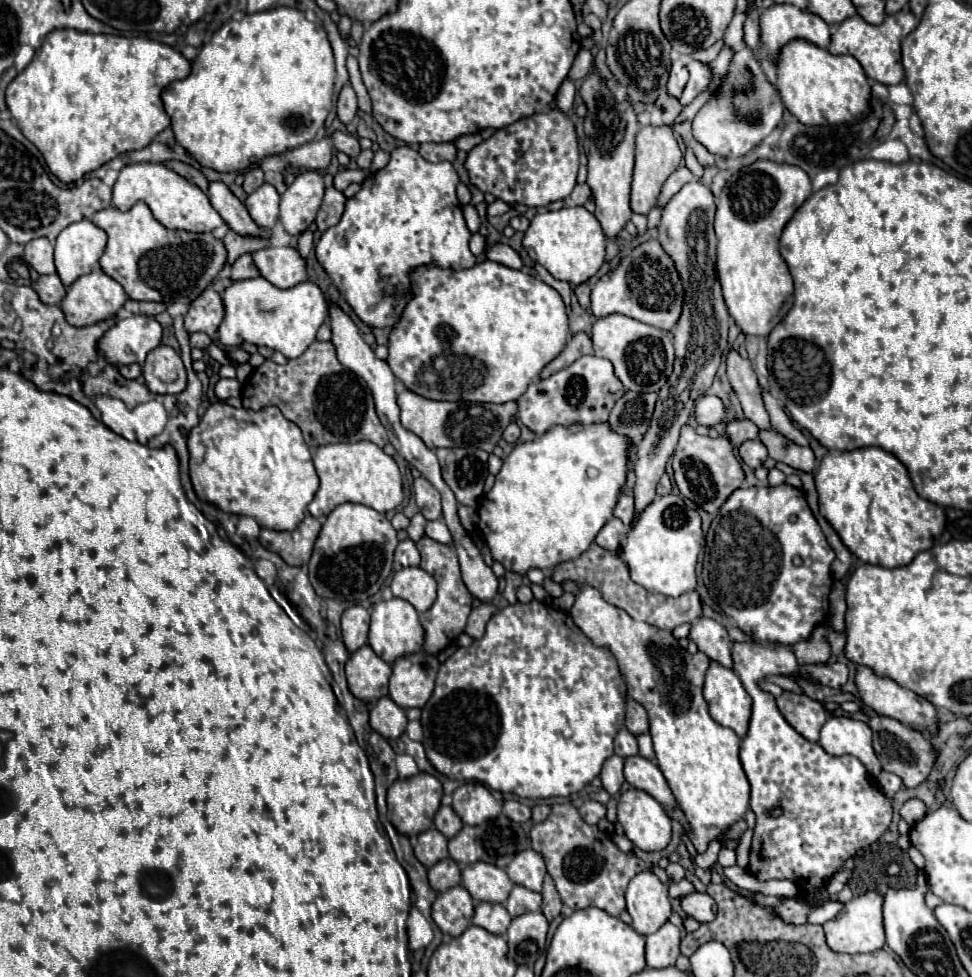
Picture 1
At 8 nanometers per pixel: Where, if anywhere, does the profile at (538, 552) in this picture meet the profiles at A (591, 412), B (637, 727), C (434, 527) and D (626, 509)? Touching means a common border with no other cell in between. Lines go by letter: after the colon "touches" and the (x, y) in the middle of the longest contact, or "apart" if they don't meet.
A: touches (571, 424)
B: apart
C: apart
D: touches (616, 503)

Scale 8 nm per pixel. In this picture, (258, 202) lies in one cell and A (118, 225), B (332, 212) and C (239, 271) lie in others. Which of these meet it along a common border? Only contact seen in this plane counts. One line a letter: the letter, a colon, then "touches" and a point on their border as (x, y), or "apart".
A: apart
B: apart
C: apart

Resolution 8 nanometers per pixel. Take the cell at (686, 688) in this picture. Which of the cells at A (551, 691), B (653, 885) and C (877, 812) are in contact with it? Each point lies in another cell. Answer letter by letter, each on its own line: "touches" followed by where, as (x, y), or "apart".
A: touches (601, 645)
B: apart
C: touches (744, 773)

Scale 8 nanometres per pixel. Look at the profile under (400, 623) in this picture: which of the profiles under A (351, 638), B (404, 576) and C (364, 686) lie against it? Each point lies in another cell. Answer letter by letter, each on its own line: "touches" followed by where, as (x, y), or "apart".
A: touches (369, 626)
B: touches (408, 602)
C: touches (378, 654)

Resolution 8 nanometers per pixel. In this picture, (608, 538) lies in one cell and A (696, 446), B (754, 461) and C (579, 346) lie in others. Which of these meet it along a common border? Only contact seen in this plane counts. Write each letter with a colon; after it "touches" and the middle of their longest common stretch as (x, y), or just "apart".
A: apart
B: apart
C: apart

